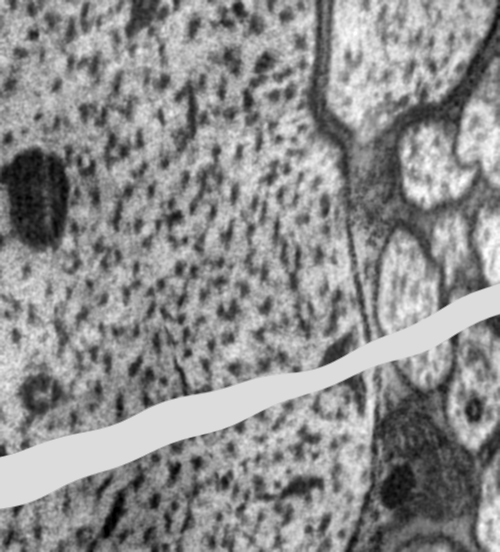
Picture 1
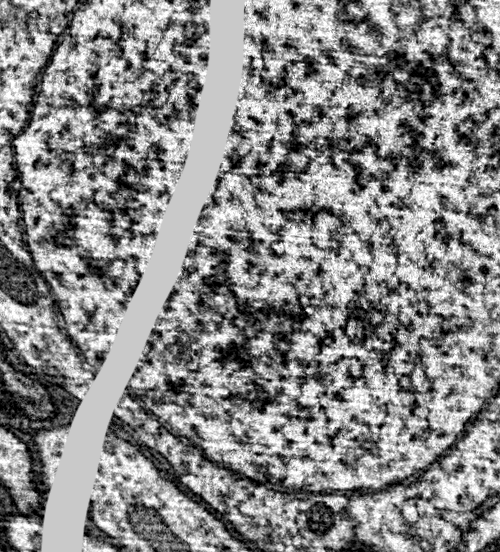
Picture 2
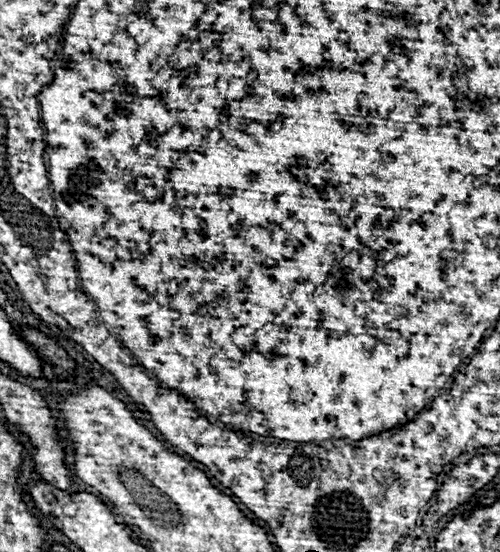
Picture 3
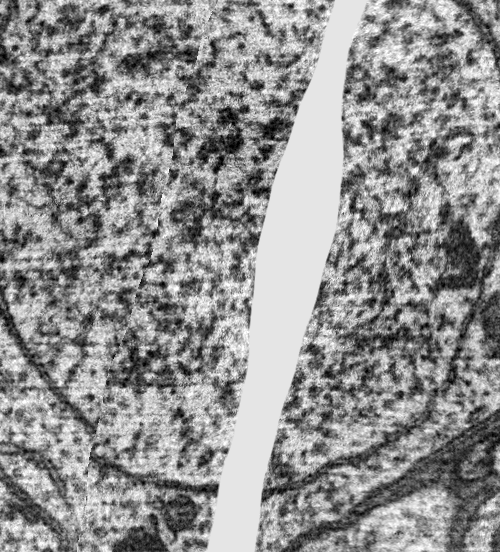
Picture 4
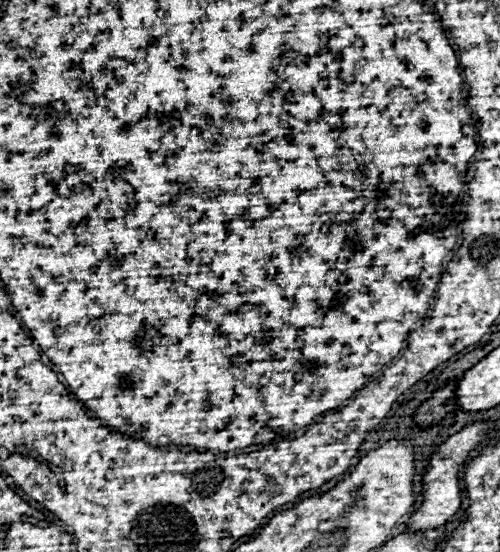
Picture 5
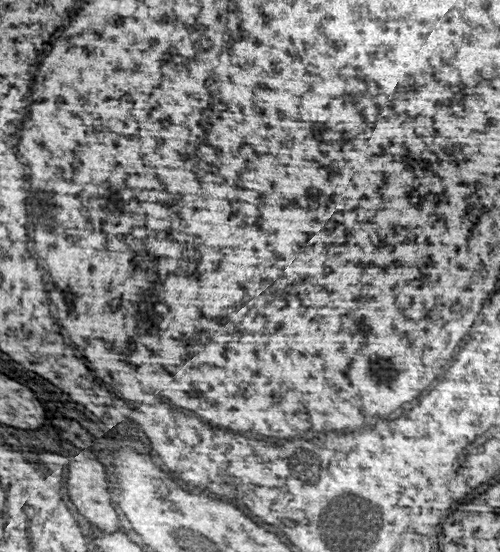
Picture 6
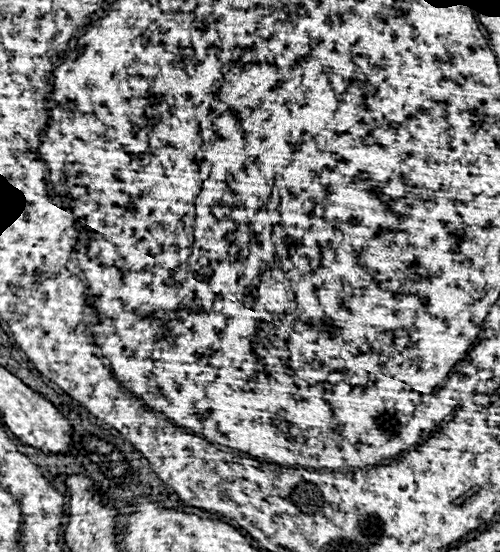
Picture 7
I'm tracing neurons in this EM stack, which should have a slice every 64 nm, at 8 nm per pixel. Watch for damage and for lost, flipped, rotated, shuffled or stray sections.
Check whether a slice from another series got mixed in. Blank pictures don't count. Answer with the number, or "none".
1

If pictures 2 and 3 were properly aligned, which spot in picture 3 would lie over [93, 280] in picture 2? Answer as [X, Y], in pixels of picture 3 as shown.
[110, 235]

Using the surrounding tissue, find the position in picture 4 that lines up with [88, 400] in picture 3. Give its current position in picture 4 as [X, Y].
[450, 489]

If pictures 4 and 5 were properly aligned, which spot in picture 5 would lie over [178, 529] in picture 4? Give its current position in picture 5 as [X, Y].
[207, 497]

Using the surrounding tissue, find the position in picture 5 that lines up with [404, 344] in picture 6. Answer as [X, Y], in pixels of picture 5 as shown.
[105, 358]

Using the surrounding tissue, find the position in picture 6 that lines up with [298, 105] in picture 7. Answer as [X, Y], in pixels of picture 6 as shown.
[294, 107]

